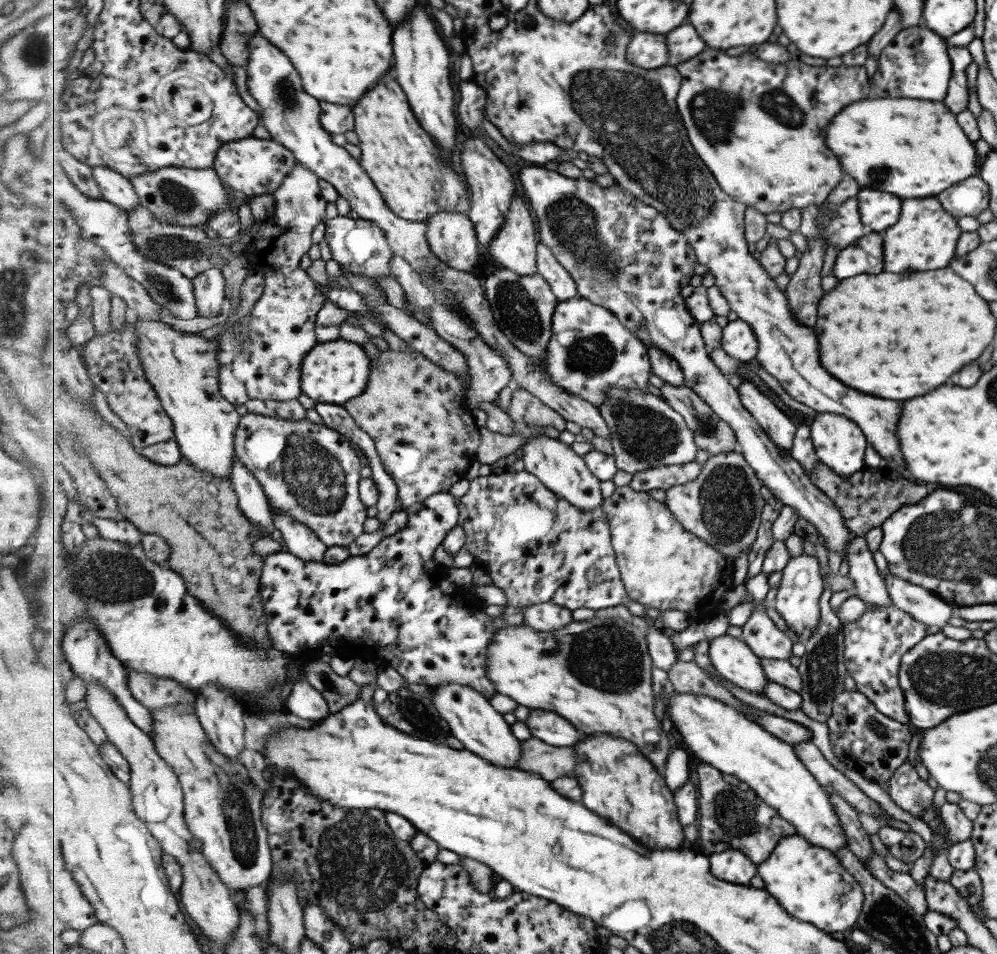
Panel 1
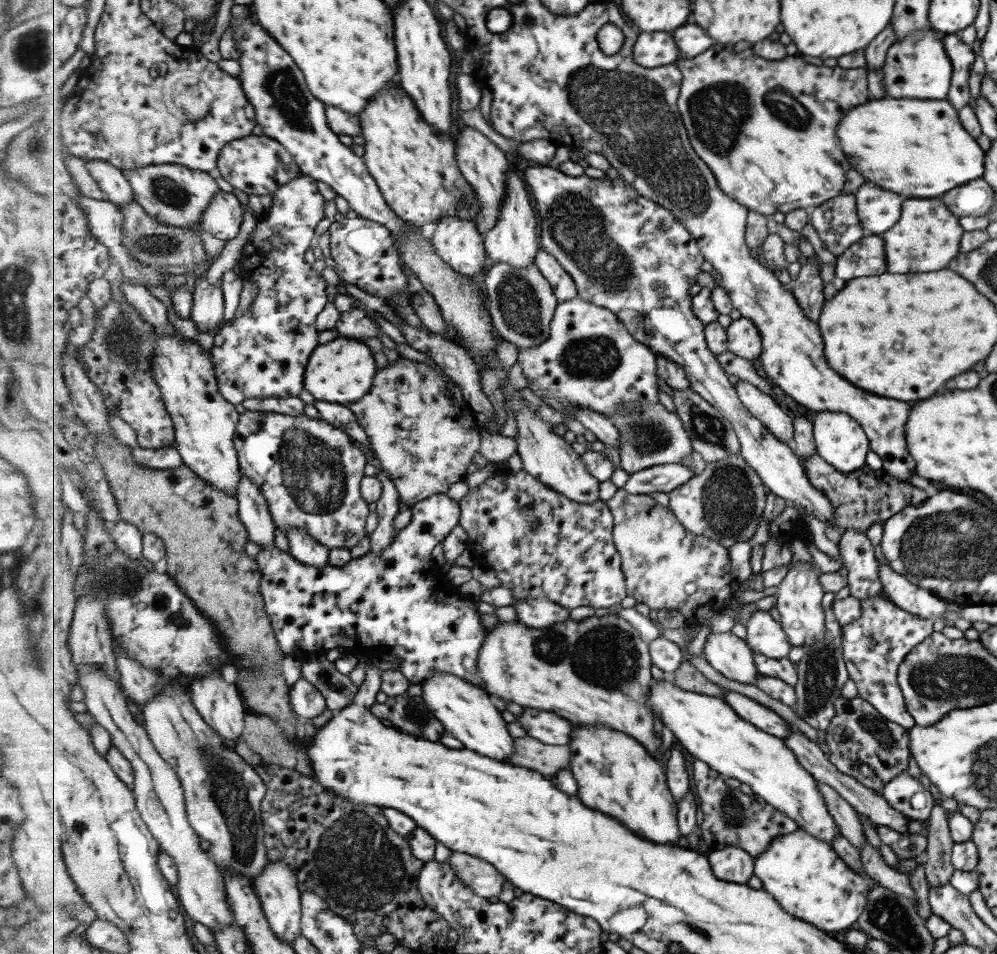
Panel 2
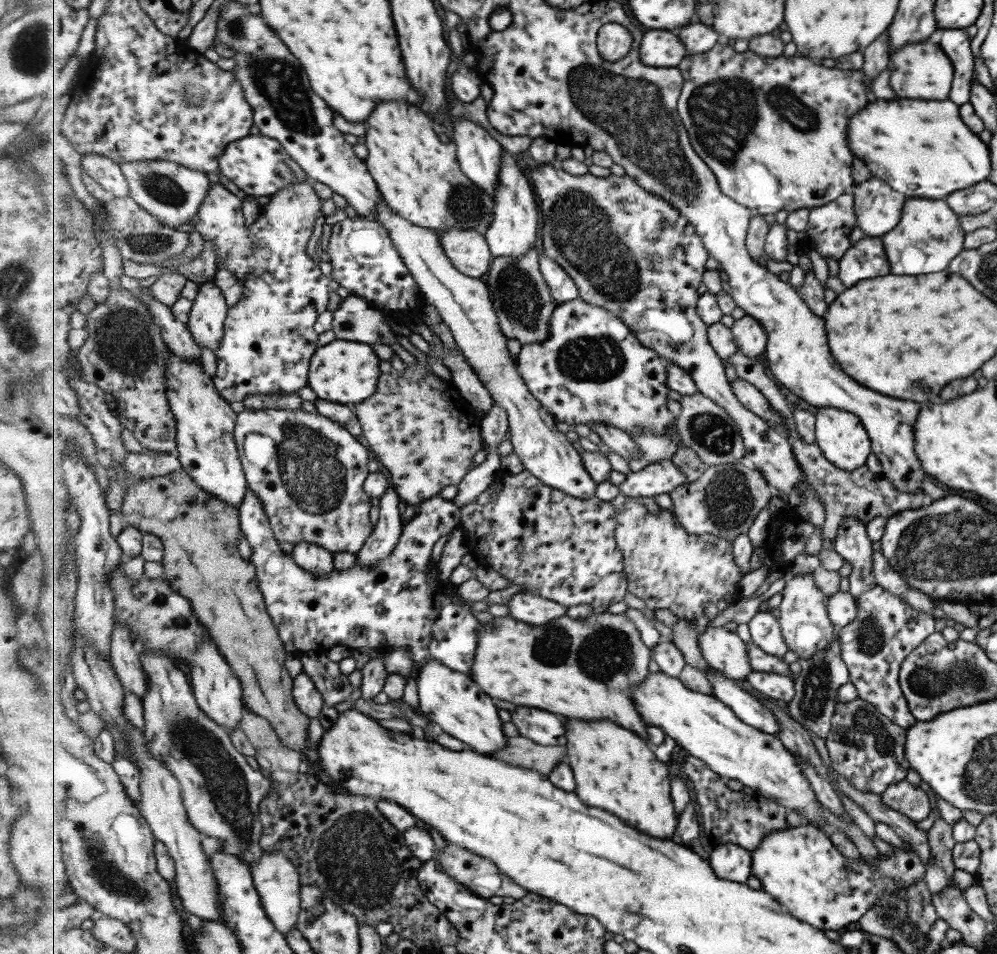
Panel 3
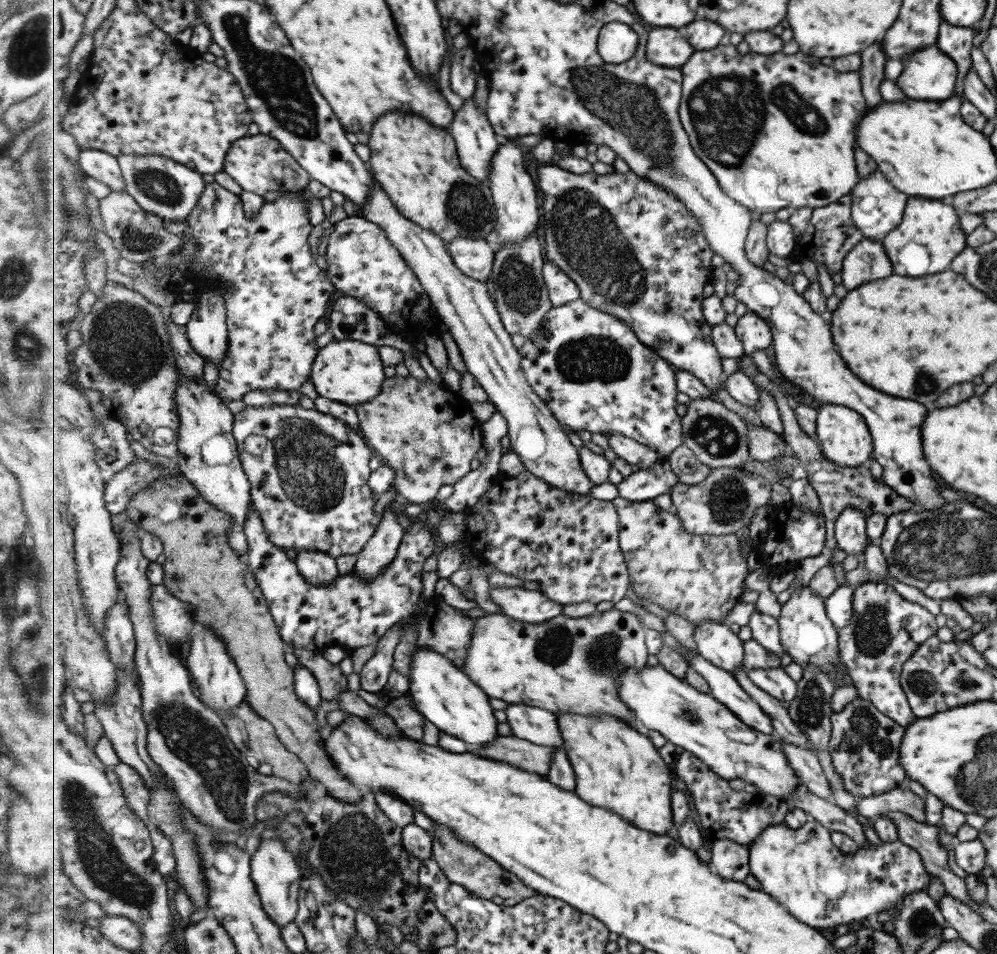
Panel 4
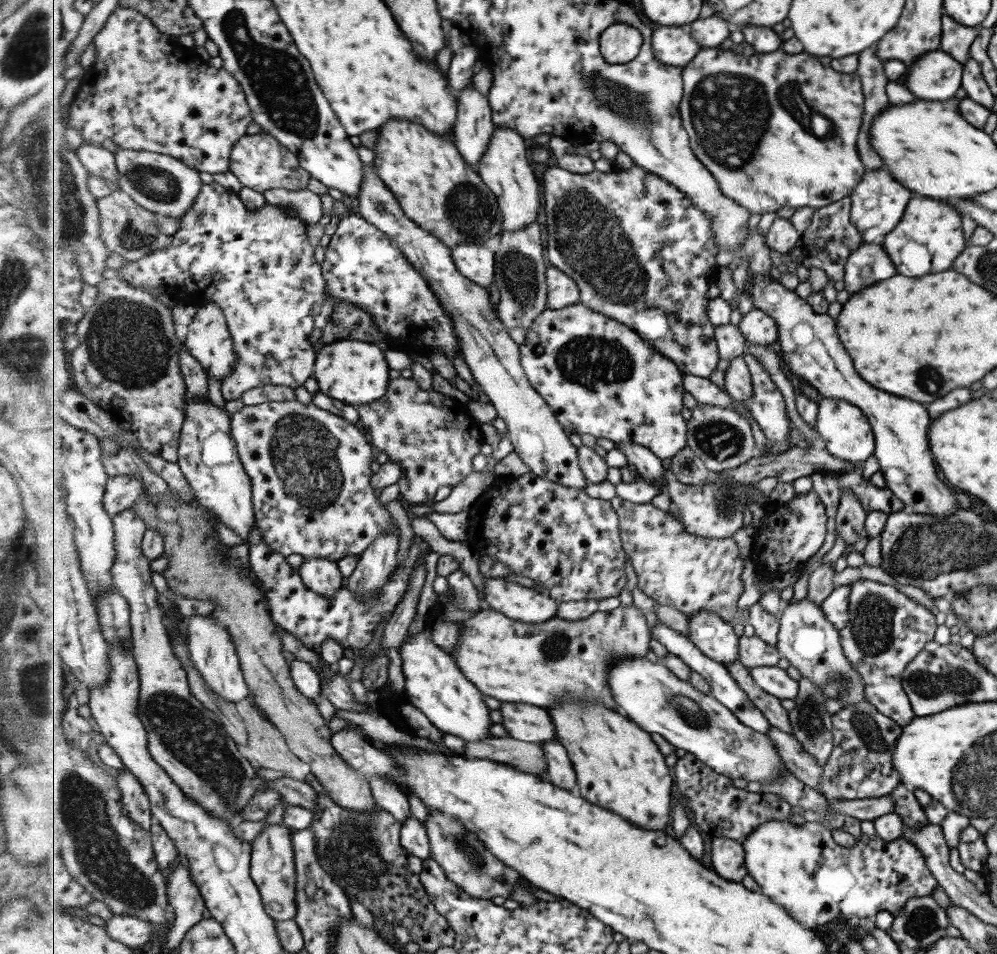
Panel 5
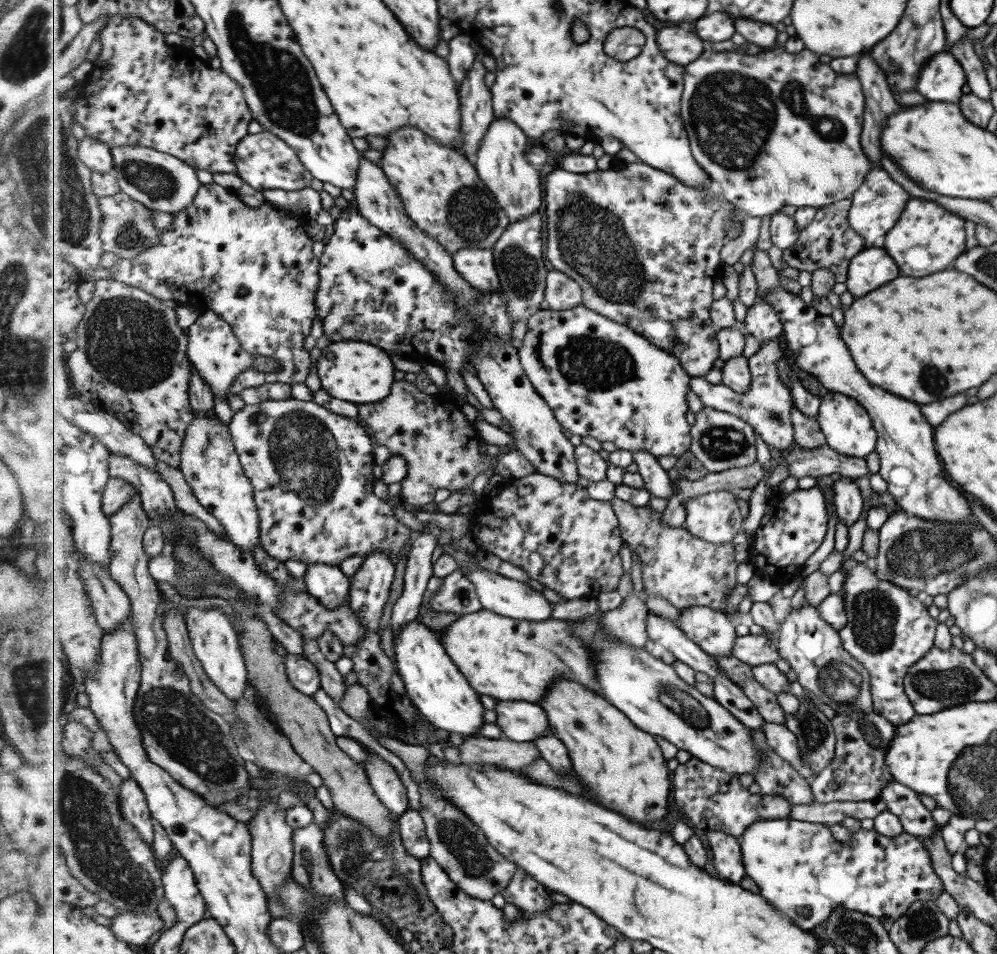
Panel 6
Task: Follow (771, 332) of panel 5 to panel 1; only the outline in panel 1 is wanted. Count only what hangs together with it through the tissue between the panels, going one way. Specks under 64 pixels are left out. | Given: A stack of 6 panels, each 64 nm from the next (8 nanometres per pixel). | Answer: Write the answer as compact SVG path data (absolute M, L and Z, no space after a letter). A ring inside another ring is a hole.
M737 319L724 327L723 349L731 359L735 358L741 363L749 363L759 354L759 341L755 330L749 323Z

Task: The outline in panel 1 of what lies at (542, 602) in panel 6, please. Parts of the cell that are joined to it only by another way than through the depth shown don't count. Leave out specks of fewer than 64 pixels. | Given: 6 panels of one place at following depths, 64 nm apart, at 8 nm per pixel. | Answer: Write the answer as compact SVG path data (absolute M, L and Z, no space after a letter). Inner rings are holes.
M551 602L527 607L522 612L523 624L539 632L561 630L574 621L573 611Z

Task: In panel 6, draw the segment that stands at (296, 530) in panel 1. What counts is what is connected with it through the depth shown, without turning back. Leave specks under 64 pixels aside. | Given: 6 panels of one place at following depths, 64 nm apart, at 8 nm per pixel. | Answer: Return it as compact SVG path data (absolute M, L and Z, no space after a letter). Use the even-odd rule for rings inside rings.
M323 563L310 564L304 581L308 592L315 595L327 610L335 610L351 600L351 579L340 566Z

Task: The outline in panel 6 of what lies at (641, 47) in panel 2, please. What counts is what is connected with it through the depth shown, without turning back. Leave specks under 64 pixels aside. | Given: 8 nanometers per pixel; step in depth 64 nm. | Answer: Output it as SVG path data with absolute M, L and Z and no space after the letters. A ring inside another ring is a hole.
M673 25L665 26L658 32L658 45L671 62L683 66L691 64L707 49L707 44L695 31Z

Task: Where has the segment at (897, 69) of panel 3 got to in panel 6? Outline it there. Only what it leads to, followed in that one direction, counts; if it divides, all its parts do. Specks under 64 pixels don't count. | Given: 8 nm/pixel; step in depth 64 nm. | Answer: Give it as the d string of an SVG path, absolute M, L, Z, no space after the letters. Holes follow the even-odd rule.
M941 51L932 54L919 69L914 90L927 101L958 104L963 84L965 77L961 65L951 53Z

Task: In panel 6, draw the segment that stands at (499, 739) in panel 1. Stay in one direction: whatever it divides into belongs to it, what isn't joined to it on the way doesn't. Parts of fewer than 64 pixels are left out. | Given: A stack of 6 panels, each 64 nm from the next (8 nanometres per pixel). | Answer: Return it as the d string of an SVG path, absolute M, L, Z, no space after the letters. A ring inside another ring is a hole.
M414 620L406 624L399 636L395 635L393 647L398 673L402 676L409 698L436 728L448 733L457 732L465 739L475 737L485 723L485 707L480 693L459 670L436 631Z

